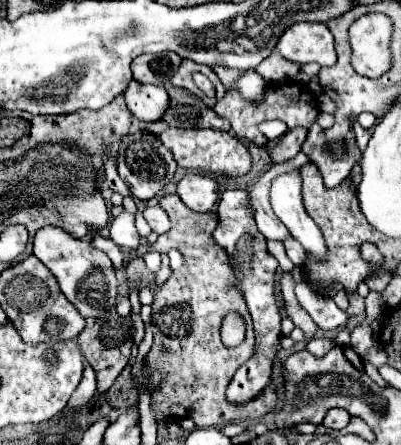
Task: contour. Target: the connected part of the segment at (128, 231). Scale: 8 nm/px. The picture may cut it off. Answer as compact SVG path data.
M123 211L119 217L111 223L111 239L123 249L123 251L135 251L139 247L139 233L135 229L135 217L127 211Z

